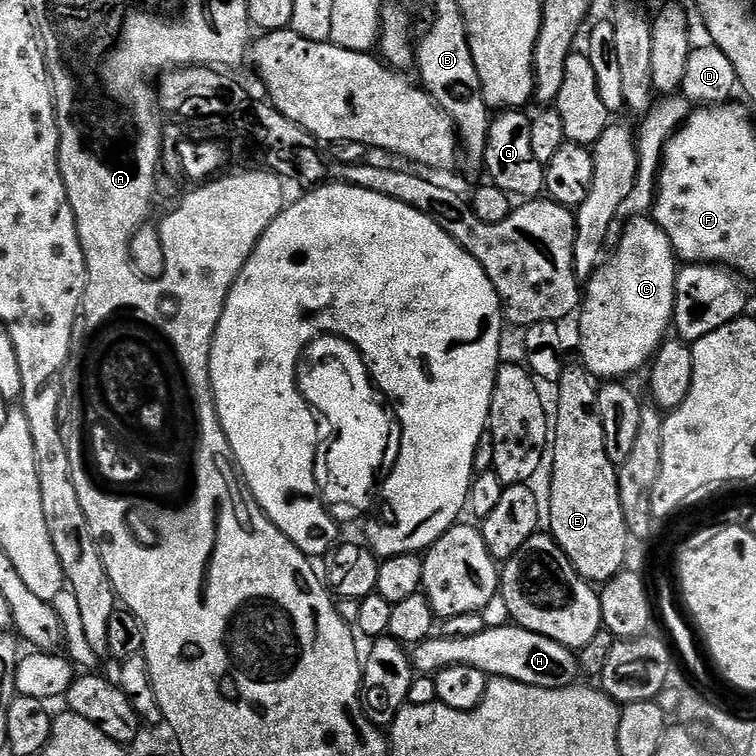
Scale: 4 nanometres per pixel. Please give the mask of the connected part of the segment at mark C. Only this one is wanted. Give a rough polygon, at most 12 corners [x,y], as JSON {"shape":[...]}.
{"shape":[[651,215],[588,277],[583,367],[645,367],[673,327],[678,257]]}

